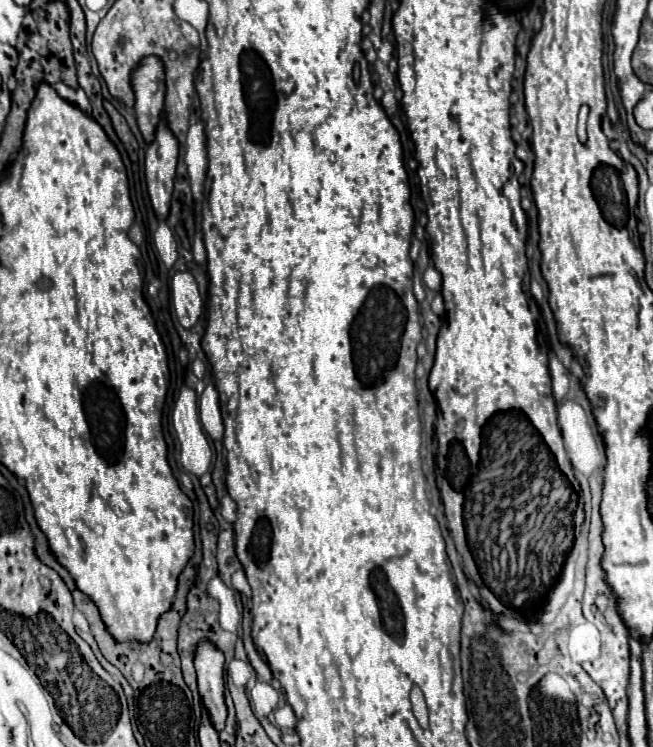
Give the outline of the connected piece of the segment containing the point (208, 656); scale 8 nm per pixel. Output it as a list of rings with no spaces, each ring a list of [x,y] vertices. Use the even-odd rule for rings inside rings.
[[[203,641],[199,643],[195,653],[195,669],[197,669],[203,709],[207,711],[211,725],[217,731],[223,731],[227,721],[227,705],[223,697],[225,695],[225,677],[223,677],[225,657],[211,641]]]

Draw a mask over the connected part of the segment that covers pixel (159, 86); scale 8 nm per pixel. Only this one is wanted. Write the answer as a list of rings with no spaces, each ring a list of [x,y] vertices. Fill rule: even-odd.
[[[143,57],[143,65],[139,65],[135,73],[131,73],[131,87],[135,89],[137,125],[147,143],[153,141],[159,113],[165,103],[163,81],[163,61],[159,61],[159,57]]]

